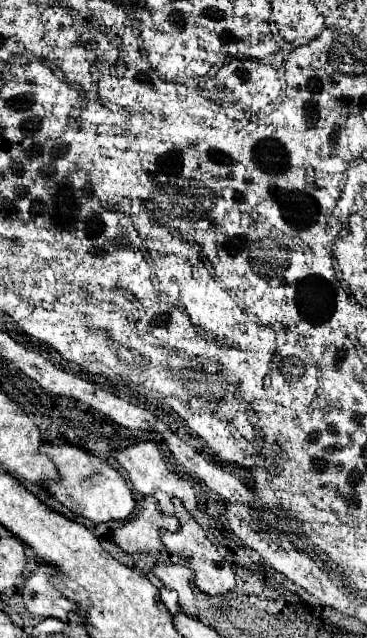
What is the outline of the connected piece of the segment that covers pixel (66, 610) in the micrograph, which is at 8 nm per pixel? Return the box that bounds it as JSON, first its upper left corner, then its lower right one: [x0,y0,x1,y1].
[23,571,79,619]

